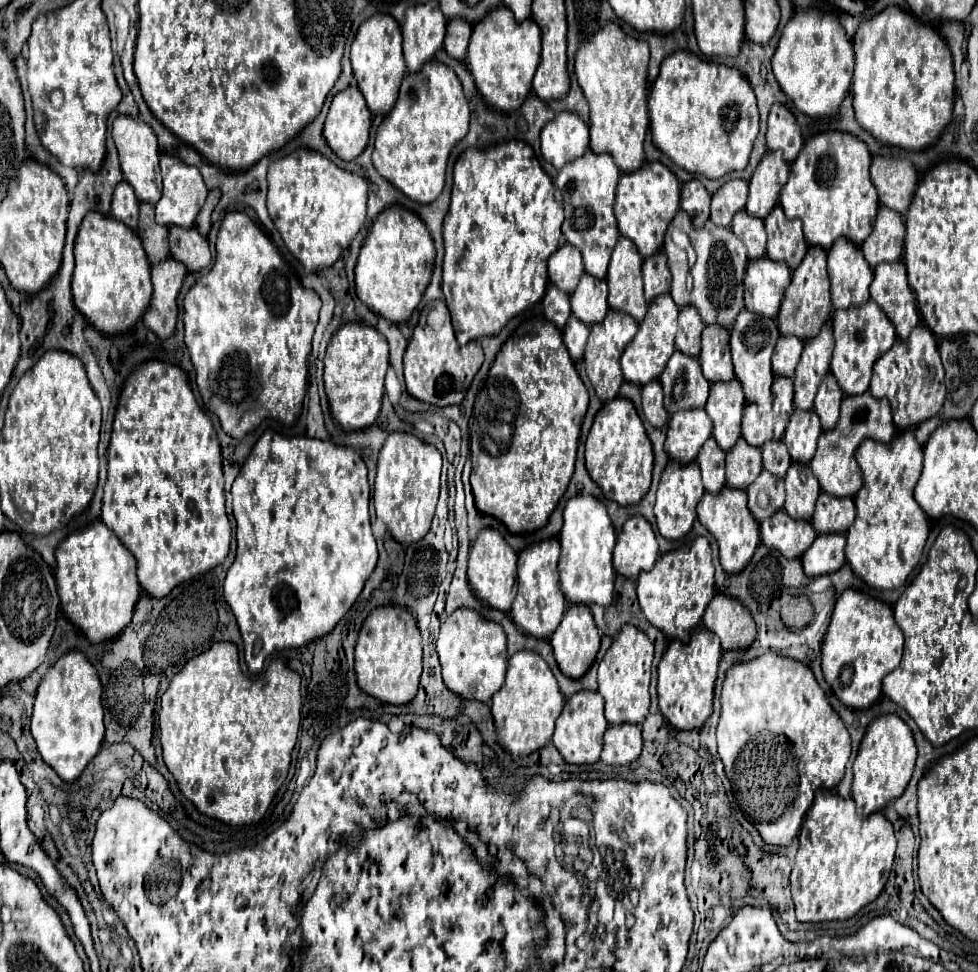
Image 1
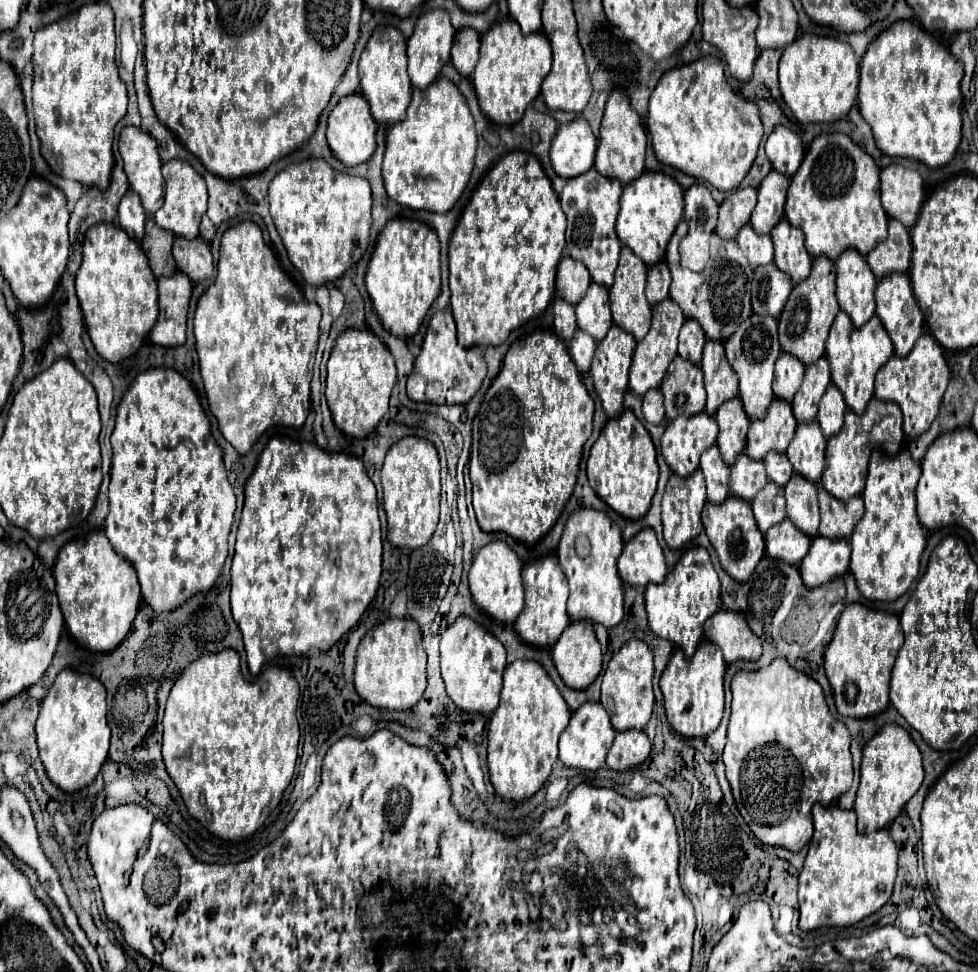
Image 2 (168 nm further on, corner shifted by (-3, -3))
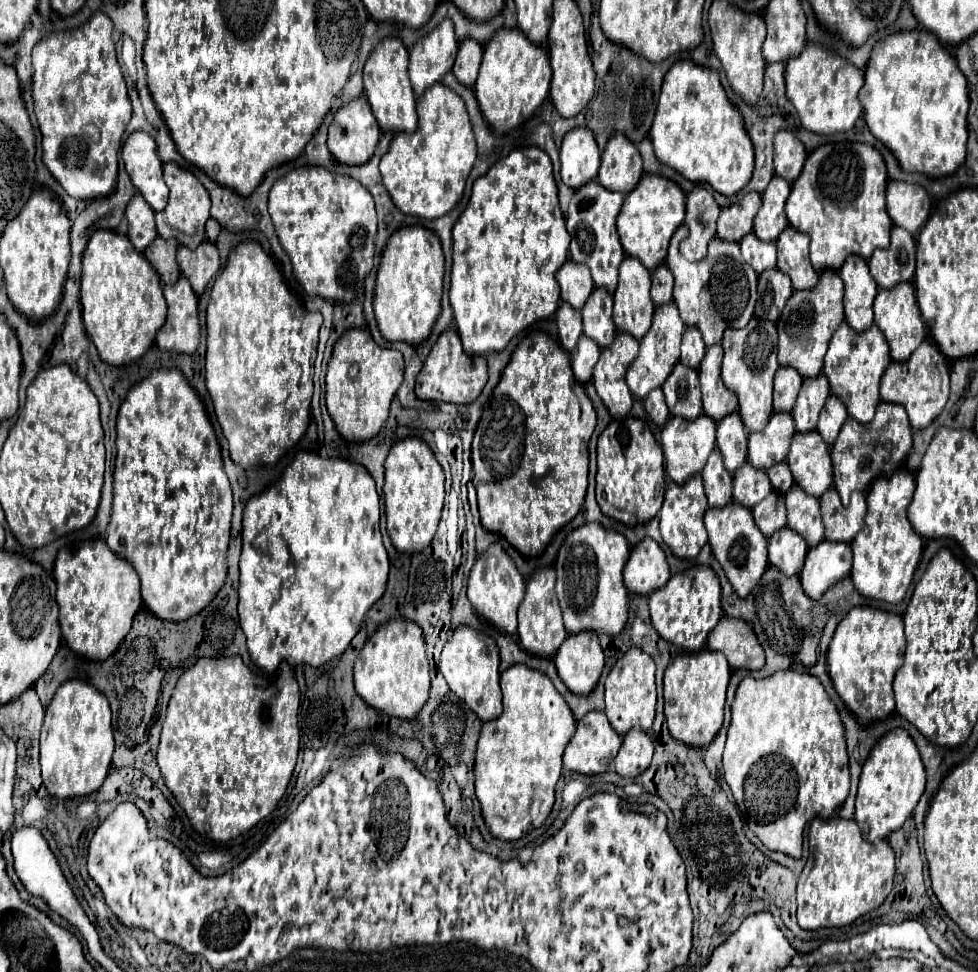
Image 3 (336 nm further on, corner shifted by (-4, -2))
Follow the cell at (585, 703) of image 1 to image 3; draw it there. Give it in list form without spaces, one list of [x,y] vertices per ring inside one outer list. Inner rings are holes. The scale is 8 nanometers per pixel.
[[[589,711],[583,719],[577,721],[575,735],[571,737],[571,741],[565,747],[563,769],[583,773],[583,775],[595,775],[595,773],[607,771],[621,747],[621,739],[623,737],[611,727],[605,711]]]

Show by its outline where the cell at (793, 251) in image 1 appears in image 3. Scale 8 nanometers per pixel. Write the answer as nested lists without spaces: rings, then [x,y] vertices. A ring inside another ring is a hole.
[[[785,227],[777,237],[777,269],[791,277],[793,289],[811,289],[819,273],[809,261],[809,239],[807,235]]]

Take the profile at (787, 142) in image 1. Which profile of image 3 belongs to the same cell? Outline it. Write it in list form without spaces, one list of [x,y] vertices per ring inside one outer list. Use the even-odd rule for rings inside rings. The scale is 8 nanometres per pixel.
[[[779,131],[773,139],[775,145],[775,175],[795,181],[807,159],[803,143],[791,131]]]

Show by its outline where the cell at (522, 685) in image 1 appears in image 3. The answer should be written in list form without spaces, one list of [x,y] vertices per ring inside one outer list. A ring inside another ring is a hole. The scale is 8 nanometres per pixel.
[[[515,665],[501,673],[501,691],[503,691],[503,713],[497,719],[485,721],[483,731],[475,751],[475,795],[481,803],[483,817],[491,829],[491,833],[499,839],[521,839],[535,827],[541,827],[547,819],[553,801],[555,801],[555,785],[561,777],[561,757],[563,749],[575,733],[575,717],[561,697],[561,693],[553,687],[551,679],[527,665]]]

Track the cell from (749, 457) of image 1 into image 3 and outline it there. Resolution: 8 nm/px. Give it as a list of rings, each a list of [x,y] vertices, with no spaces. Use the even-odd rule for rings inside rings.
[[[745,461],[733,475],[733,501],[751,509],[773,491],[771,481],[763,469]]]

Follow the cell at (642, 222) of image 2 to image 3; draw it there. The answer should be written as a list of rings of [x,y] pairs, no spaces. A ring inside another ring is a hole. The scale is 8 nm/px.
[[[645,173],[637,187],[625,195],[625,203],[617,217],[617,231],[627,255],[641,259],[641,263],[653,271],[665,261],[669,239],[685,219],[685,193],[667,177]]]

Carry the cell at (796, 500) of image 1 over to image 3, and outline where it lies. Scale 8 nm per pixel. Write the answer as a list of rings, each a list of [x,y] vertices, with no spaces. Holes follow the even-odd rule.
[[[793,485],[785,493],[785,505],[787,505],[787,525],[795,529],[809,547],[815,547],[815,543],[823,541],[823,521],[819,511],[819,499],[805,493],[799,485]]]

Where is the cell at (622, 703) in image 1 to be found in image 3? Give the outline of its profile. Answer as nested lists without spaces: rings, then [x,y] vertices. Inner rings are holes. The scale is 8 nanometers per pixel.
[[[631,647],[609,671],[605,681],[605,713],[609,723],[619,735],[625,735],[631,727],[647,731],[655,719],[655,663],[639,647]]]

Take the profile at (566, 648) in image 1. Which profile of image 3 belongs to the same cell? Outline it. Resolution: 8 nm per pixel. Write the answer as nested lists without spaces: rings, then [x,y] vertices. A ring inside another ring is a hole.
[[[591,631],[571,633],[553,661],[561,681],[575,695],[587,695],[599,681],[605,665],[599,639]]]

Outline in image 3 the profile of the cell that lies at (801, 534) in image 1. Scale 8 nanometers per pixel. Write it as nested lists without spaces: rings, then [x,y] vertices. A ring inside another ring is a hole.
[[[783,527],[769,537],[769,563],[785,575],[797,575],[807,555],[807,543],[797,531]]]

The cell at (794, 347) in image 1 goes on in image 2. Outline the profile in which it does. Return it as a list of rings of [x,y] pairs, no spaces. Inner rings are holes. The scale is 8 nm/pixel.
[[[782,354],[776,360],[774,396],[790,402],[794,398],[794,394],[798,392],[798,388],[802,384],[802,378],[804,378],[804,364],[790,354]]]

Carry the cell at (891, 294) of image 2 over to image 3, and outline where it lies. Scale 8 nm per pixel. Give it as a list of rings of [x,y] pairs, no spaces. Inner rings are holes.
[[[903,281],[891,289],[879,289],[875,303],[873,303],[873,311],[875,311],[875,323],[883,331],[883,335],[887,337],[887,343],[891,347],[891,357],[895,361],[909,359],[911,353],[919,347],[919,343],[925,339],[925,323],[919,315],[919,305],[915,299],[913,285]]]

